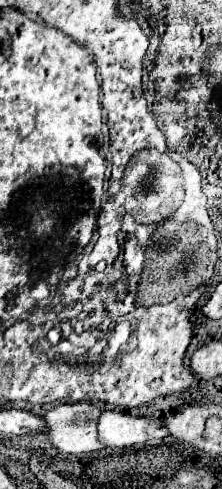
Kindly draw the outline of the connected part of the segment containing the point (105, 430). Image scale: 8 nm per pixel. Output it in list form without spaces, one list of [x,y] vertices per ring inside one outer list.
[[[102,412],[98,418],[98,440],[108,448],[142,444],[152,438],[164,438],[168,432],[162,424],[120,412]]]

